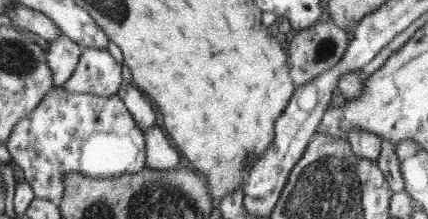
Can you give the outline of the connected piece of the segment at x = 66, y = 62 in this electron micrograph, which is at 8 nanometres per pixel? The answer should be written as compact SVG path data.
M59 35L53 41L47 41L47 64L54 73L54 86L62 86L78 68L82 56L82 45L75 43L71 37Z

